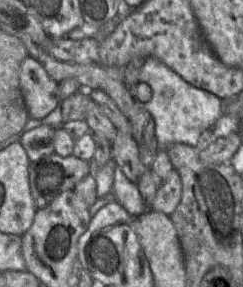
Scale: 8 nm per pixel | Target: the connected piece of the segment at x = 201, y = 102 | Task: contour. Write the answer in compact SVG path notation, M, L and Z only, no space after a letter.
M155 57L146 58L138 80L147 83L152 89L151 100L141 104L154 119L159 150L173 143L184 143L196 147L201 133L212 128L224 114L226 104L224 100L187 83Z

